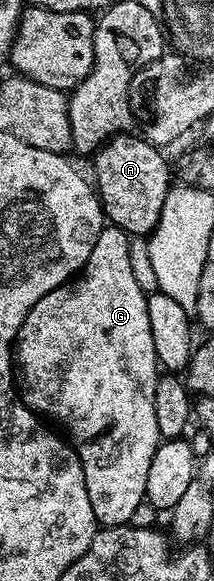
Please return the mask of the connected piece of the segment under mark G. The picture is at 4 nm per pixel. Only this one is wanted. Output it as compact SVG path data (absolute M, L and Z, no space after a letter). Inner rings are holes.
M114 226L103 227L97 238L97 243L93 246L93 254L89 254L87 265L84 266L82 272L78 273L70 282L45 294L45 298L41 298L41 302L37 302L37 306L33 306L33 310L29 310L17 337L17 384L21 389L23 404L32 412L42 414L48 421L56 420L60 424L58 427L72 440L71 445L78 455L85 474L90 506L93 507L96 523L102 527L128 523L137 506L144 503L144 500L160 512L171 511L172 508L175 508L178 499L185 494L186 487L194 480L197 470L197 458L193 456L193 450L190 444L185 442L186 439L161 442L157 430L157 418L154 417L154 391L161 374L153 345L153 333L149 331L148 293L143 292L141 286L137 286L137 281L133 278L133 269L129 266L130 245L131 237L126 232L122 232L121 229Z

